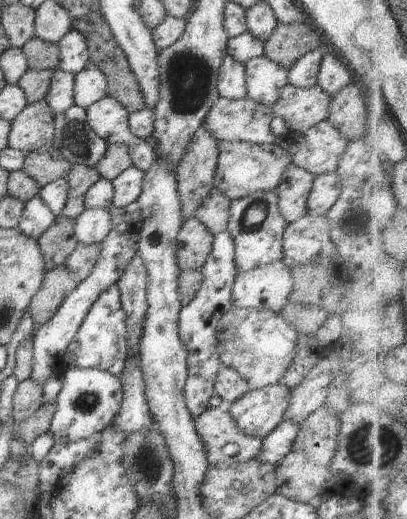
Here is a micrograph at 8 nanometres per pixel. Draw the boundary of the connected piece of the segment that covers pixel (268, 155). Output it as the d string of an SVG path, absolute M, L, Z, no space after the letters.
M218 141L219 160L214 188L229 200L249 198L256 192L273 192L282 183L285 171L292 163L291 155L276 144L258 145L246 142Z

